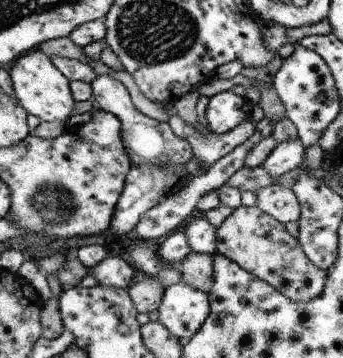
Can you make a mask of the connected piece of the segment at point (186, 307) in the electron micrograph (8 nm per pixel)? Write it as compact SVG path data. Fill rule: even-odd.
M179 282L166 288L158 311L158 322L179 340L186 341L201 329L209 316L209 294Z

